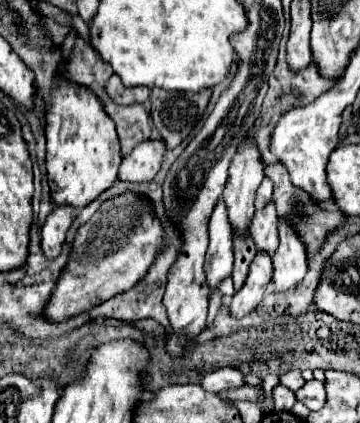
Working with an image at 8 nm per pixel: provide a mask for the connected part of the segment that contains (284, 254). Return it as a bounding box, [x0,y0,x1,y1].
[272,224,308,294]

